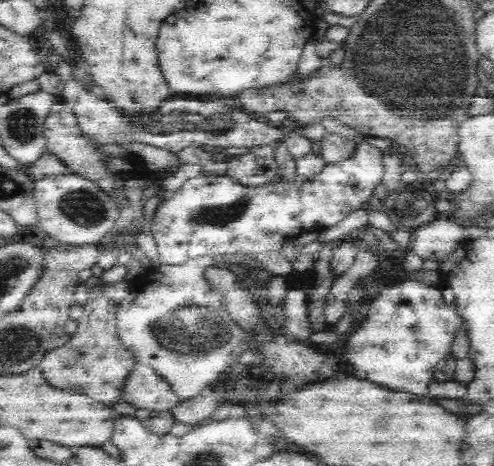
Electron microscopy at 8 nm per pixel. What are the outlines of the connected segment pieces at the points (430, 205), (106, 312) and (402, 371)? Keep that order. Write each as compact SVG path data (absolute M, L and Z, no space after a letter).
M420 180L400 185L383 200L382 211L399 230L414 234L419 226L436 218L437 193L425 187Z
M90 297L83 306L74 334L57 349L46 351L41 359L39 367L46 381L97 398L108 406L120 401L117 390L135 361L118 336L117 312L117 305L107 297L106 300Z
M399 278L378 292L361 319L356 322L345 346L346 360L352 362L354 368L358 368L356 370L358 378L366 378L390 390L402 390L408 394L426 394L434 381L436 365L448 354L451 355L451 344L461 323L460 318L456 304L451 306L446 304L444 294L437 284L428 284L418 278Z

